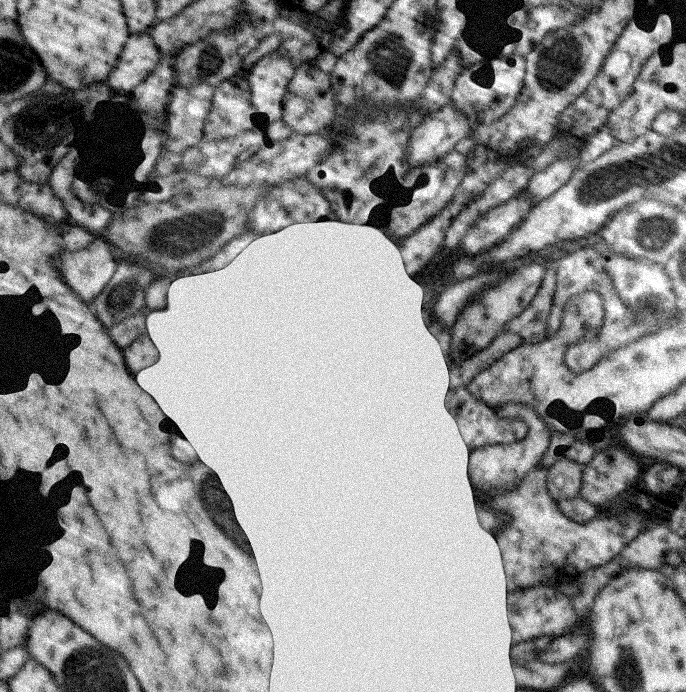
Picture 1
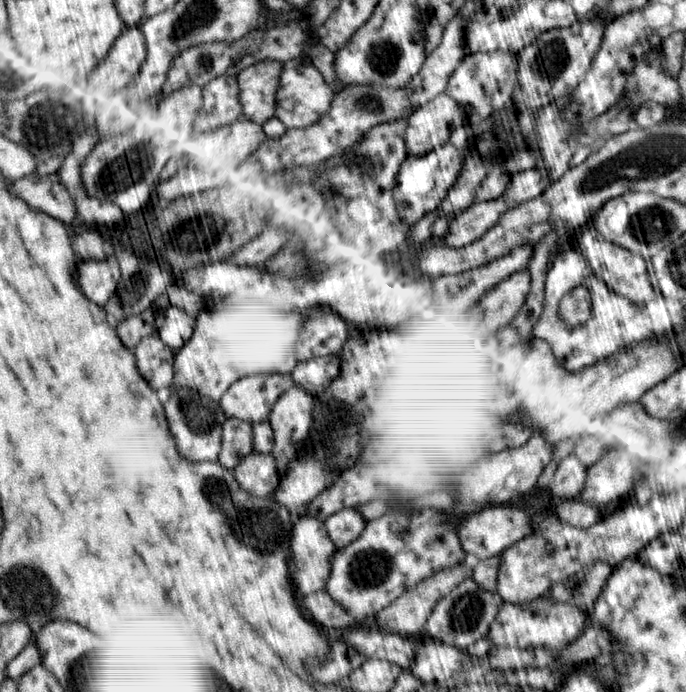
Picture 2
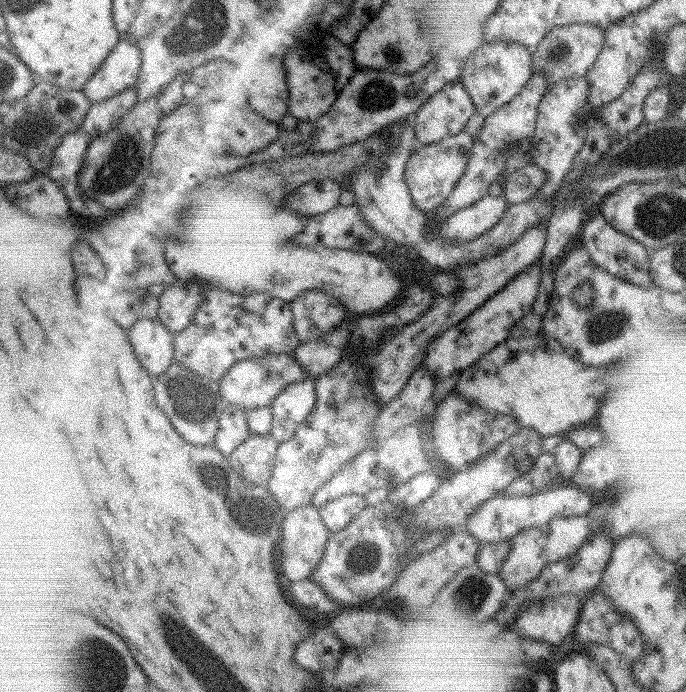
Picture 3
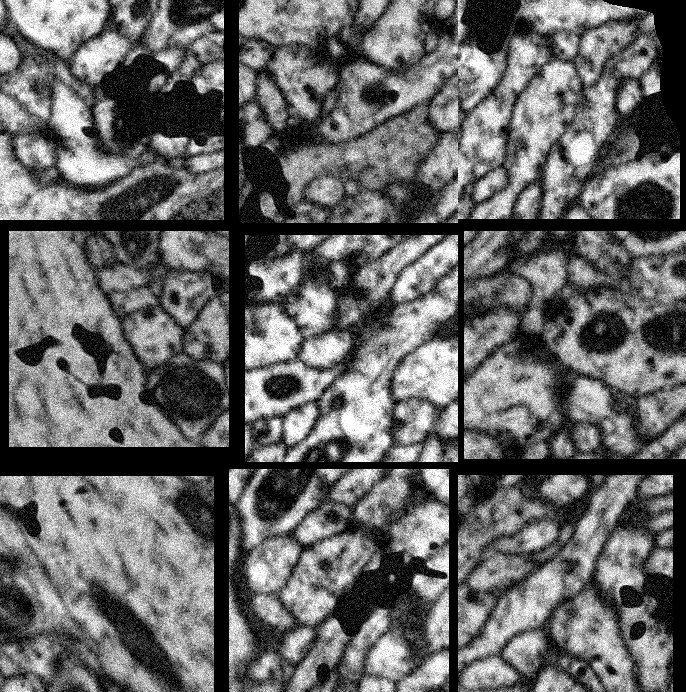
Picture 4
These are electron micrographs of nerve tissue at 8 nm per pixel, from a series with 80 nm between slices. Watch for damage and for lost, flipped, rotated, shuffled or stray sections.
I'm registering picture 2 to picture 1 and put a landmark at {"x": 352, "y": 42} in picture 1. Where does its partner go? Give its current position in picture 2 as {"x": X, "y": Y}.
{"x": 346, "y": 38}

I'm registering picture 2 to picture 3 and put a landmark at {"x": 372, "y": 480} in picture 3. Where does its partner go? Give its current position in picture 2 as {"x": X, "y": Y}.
{"x": 372, "y": 494}

